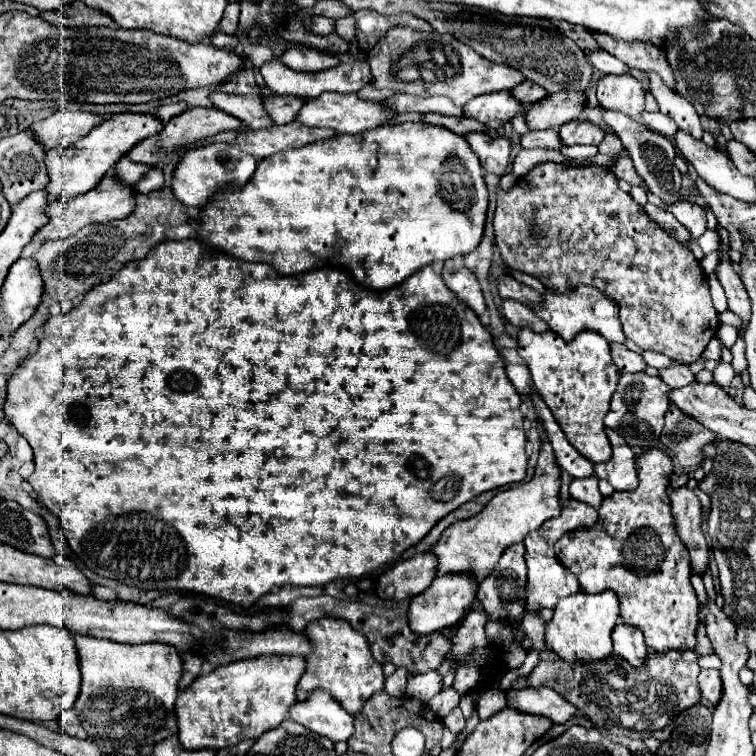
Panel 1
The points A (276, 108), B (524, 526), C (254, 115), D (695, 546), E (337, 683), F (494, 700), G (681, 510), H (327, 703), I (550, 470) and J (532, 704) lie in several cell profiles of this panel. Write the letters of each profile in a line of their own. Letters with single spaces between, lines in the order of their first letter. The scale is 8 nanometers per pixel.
A
B I
C
D G
E
F
H
J

